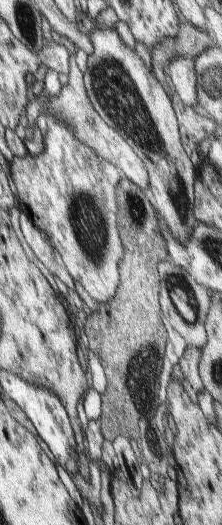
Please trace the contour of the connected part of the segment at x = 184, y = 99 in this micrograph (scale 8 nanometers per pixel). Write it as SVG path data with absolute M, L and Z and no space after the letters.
M190 56L175 57L167 66L168 77L175 94L185 106L196 104L194 58Z

